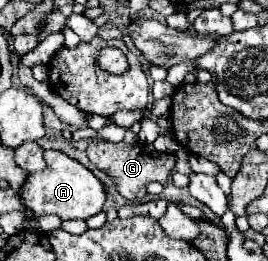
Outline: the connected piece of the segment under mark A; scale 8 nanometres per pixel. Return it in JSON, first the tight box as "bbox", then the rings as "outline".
{"bbox":[19,150,107,220],"outline":[[[45,150],[45,158],[47,158],[47,170],[39,174],[29,174],[25,186],[21,186],[19,190],[23,206],[31,210],[33,216],[55,214],[61,220],[73,220],[73,218],[87,220],[97,212],[101,212],[101,206],[107,196],[105,188],[83,164],[57,150]]]}

